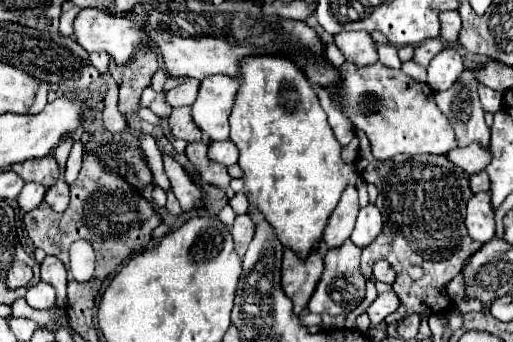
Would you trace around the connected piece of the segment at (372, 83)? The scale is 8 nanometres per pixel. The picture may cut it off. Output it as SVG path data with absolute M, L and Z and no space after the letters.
M346 62L340 66L340 80L334 90L332 102L350 118L354 128L368 136L376 160L388 160L396 154L446 154L446 150L456 148L454 130L436 108L430 86L414 82L402 70L392 70L382 62L362 68Z

